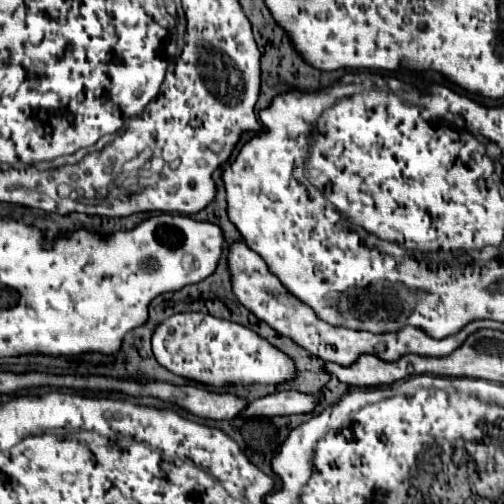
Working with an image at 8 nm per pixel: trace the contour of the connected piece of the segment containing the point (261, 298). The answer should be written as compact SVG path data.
M233 241L231 245L227 243L223 249L223 257L227 261L227 271L231 275L231 289L233 289L233 295L237 297L237 301L247 311L257 315L259 321L267 323L279 335L293 339L297 345L301 345L303 349L307 349L311 355L319 357L325 363L353 365L353 361L357 361L357 357L361 357L361 355L375 355L375 357L381 357L381 361L399 361L401 355L409 355L409 353L415 353L421 357L445 357L445 355L453 353L457 347L461 347L465 337L469 337L469 333L475 333L479 329L499 329L501 331L501 327L503 327L503 323L497 323L497 321L475 321L475 323L467 325L465 329L461 329L457 335L451 335L445 339L431 339L429 335L425 335L421 329L415 329L415 327L405 327L399 333L383 333L383 335L373 335L367 331L351 331L345 327L333 327L333 325L317 319L315 313L307 305L297 301L279 283L279 279L269 273L265 261L257 253L253 253L243 241Z

